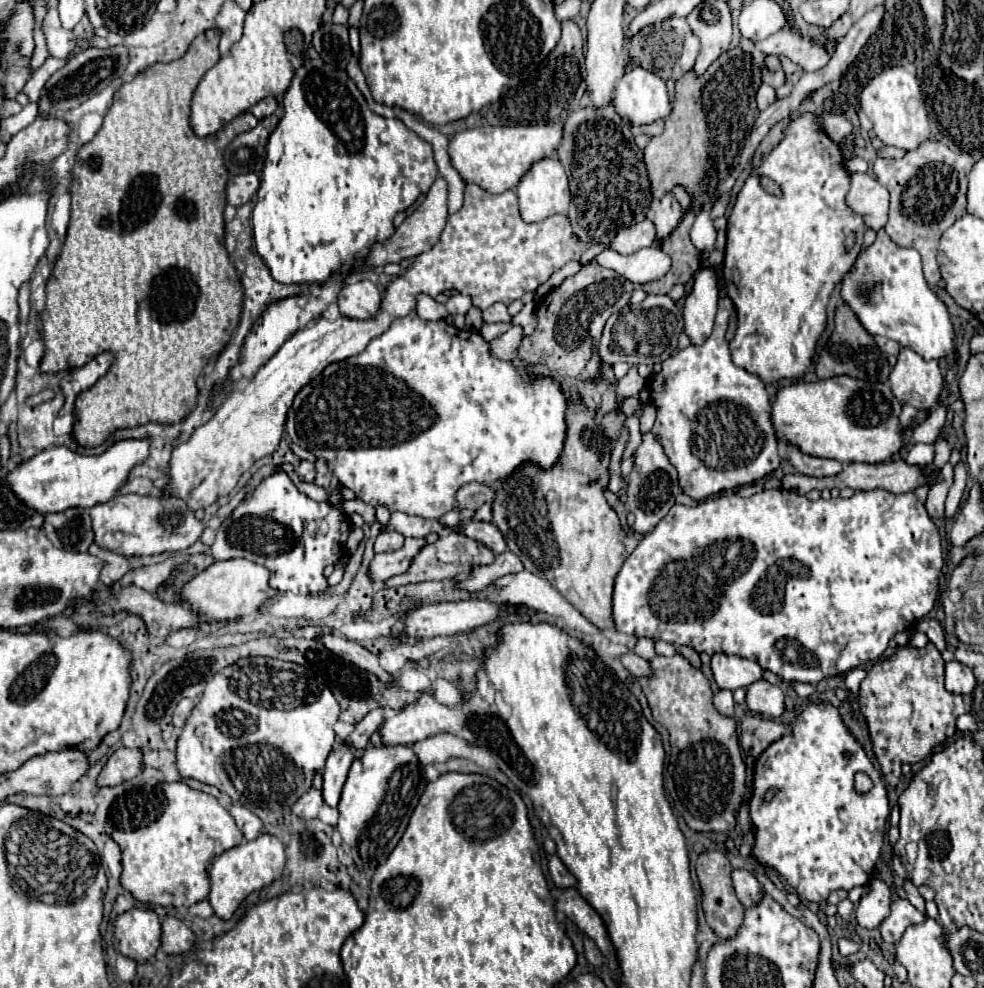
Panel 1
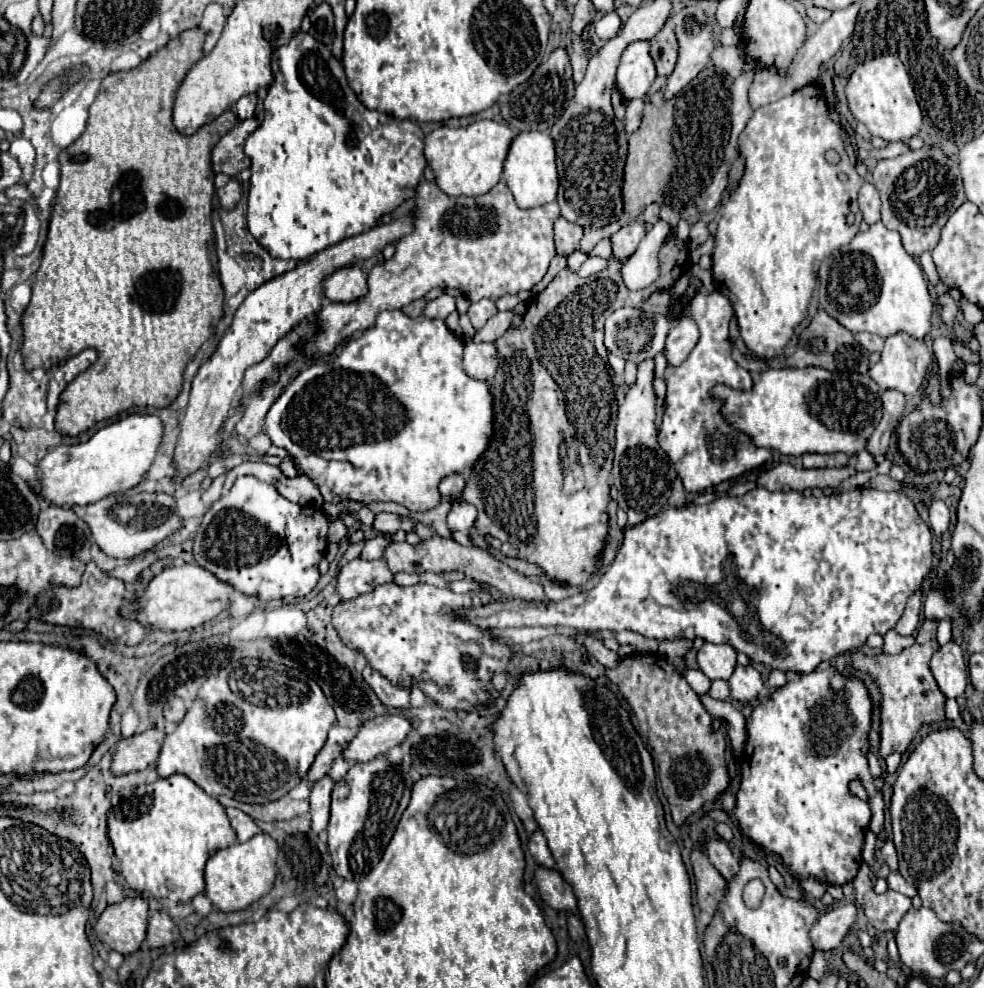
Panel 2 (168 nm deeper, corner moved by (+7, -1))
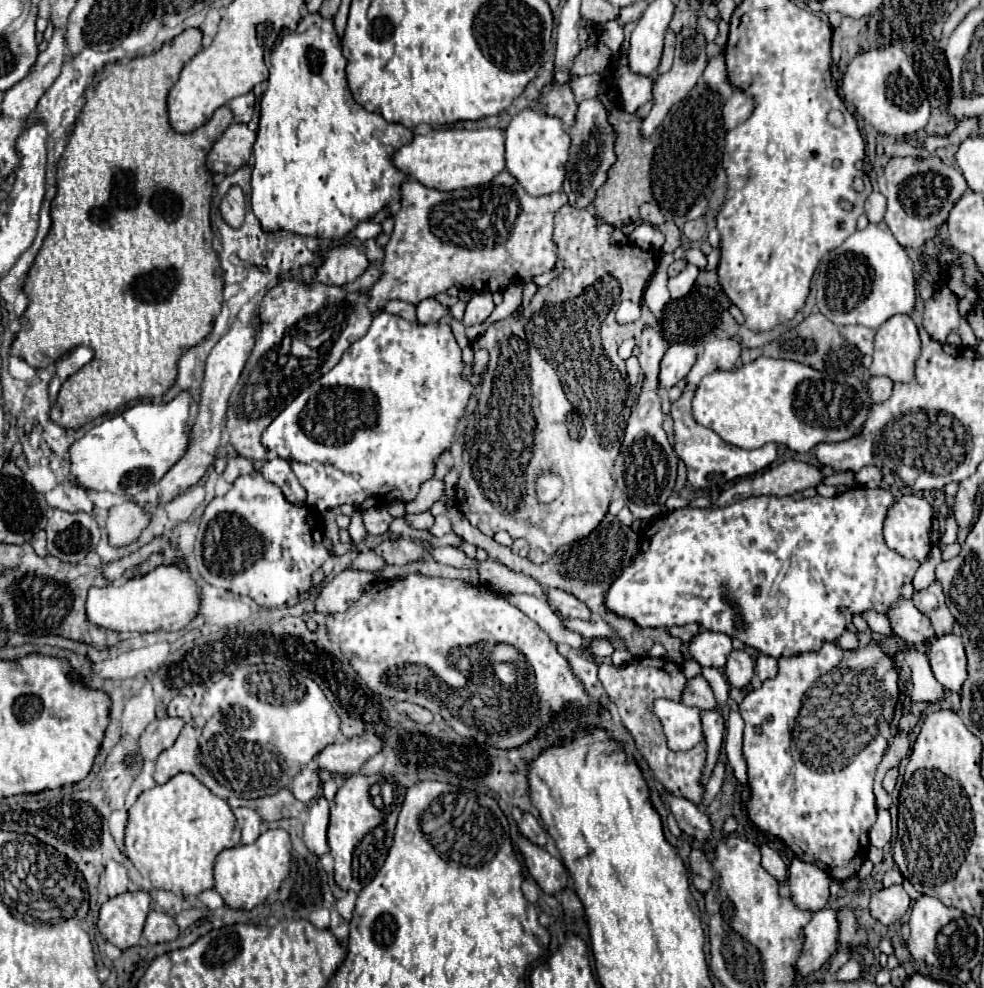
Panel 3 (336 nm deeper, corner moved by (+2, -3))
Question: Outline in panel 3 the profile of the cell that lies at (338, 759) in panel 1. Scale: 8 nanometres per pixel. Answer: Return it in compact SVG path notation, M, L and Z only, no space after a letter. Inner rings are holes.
M317 798L307 808L307 822L303 830L303 842L309 852L323 856L329 852L327 846L327 824L329 824L329 802L325 798Z

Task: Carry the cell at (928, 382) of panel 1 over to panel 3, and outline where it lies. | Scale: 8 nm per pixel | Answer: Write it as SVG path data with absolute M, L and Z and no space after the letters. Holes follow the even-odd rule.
M895 314L875 332L875 352L869 372L873 376L889 376L895 382L911 382L919 348L919 334L911 316Z

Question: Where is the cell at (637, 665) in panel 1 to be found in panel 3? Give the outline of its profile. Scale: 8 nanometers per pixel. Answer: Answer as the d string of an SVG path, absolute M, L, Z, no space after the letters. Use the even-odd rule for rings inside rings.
M507 594L505 596L511 604L515 604L523 614L527 614L531 620L535 620L545 632L551 634L551 638L559 644L569 644L571 648L587 648L587 640L583 640L579 634L567 630L559 616L551 610L551 606L545 600L539 600L529 594Z

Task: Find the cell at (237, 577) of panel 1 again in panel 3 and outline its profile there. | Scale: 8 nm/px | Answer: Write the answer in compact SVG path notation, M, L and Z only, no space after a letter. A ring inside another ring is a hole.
M157 566L149 574L139 576L139 578L129 578L121 586L111 584L111 582L107 582L105 586L93 586L89 590L89 596L87 596L89 622L93 622L101 628L119 632L119 634L123 634L123 632L157 632L157 630L173 632L173 630L181 630L195 618L197 608L199 608L199 590L195 586L195 580L191 578L191 574L187 570L179 570L175 566Z

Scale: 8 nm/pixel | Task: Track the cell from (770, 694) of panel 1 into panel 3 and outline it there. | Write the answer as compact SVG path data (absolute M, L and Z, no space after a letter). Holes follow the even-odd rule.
M731 650L723 672L725 672L727 680L731 682L731 686L745 688L751 684L753 676L755 676L753 668L755 668L755 664L745 650Z

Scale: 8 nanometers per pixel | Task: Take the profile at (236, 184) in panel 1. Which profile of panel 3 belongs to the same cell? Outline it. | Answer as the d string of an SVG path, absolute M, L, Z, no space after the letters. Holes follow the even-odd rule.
M233 186L221 200L221 216L223 220L233 226L233 228L239 228L243 218L245 218L245 196L241 192L239 186Z

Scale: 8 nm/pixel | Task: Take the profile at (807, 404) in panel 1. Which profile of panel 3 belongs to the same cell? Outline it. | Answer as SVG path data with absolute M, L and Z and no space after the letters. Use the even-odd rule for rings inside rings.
M757 358L733 370L715 370L701 378L691 412L701 426L715 430L733 446L751 450L775 442L795 452L809 452L821 442L841 442L861 430L871 406L867 388L863 406L863 388L857 376L833 376L799 362Z

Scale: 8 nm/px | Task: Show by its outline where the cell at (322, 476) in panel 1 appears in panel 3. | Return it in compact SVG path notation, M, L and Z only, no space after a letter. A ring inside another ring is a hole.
M235 456L235 458L229 458L227 468L225 468L225 472L223 472L223 478L225 478L227 482L233 482L237 476L241 476L241 474L251 474L251 472L253 472L253 464L251 464L249 460L241 458L241 456Z

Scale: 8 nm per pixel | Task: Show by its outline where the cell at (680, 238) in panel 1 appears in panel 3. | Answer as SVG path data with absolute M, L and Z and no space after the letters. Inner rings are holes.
M569 204L561 206L555 214L553 242L557 244L557 262L555 262L555 266L563 268L563 272L559 276L555 276L547 286L537 290L537 294L531 298L531 304L521 310L521 316L511 314L505 320L493 322L487 328L487 332L479 340L473 342L473 352L477 352L481 348L485 348L489 352L489 364L487 364L485 380L481 384L481 394L477 396L477 400L479 400L477 410L469 418L469 424L467 424L467 438L465 438L465 446L463 446L463 470L461 470L461 476L459 476L459 482L457 482L457 490L455 490L457 508L467 516L467 520L473 526L477 526L487 536L493 536L499 530L505 530L505 532L509 532L511 538L525 538L531 546L529 560L535 562L535 564L547 562L553 556L553 552L557 550L557 546L589 536L597 528L597 524L603 520L603 516L607 514L607 508L609 508L609 502L611 502L611 496L613 496L613 488L615 488L615 480L611 476L611 470L613 470L613 462L619 454L623 434L625 434L625 424L627 424L625 416L623 416L623 402L625 402L627 392L629 392L625 360L619 358L617 348L623 340L627 340L631 336L639 336L641 330L643 330L641 328L643 324L653 324L653 326L657 324L657 320L653 318L653 314L647 308L643 308L643 316L635 324L621 326L621 324L615 322L615 312L617 312L617 308L623 300L633 300L633 302L643 300L643 290L645 290L649 278L655 272L655 256L653 256L653 252L641 250L637 244L613 244L609 240L611 232L613 232L613 226L597 224L593 208L573 208ZM543 470L553 470L553 472L561 474L561 478L563 478L563 494L557 500L553 500L551 504L539 504L535 500L535 478Z

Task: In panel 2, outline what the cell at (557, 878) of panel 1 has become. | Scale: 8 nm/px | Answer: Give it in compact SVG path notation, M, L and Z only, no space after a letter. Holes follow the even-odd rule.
M534 832L530 836L530 842L528 842L528 848L530 848L530 854L534 856L534 860L538 862L538 866L544 866L544 868L554 868L554 858L552 858L552 852L546 844L546 838L542 836L542 832Z

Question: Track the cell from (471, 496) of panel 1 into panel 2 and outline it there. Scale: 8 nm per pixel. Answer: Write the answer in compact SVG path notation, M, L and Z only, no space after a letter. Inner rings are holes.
M452 474L440 482L440 494L450 496L450 498L460 498L460 492L464 492L466 478L462 474Z

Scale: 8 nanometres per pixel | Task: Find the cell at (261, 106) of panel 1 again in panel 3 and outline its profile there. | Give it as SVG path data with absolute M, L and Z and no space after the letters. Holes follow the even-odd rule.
M253 92L243 94L243 96L237 96L237 98L233 98L233 100L229 102L229 108L231 108L233 116L235 116L235 122L243 122L243 124L247 124L247 122L251 120L251 116L253 116L253 106L255 106L255 96L253 96Z

